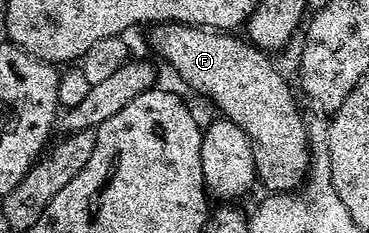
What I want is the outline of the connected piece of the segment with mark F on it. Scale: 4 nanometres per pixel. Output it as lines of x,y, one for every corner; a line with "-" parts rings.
157,23
149,31
152,31
148,35
149,45
180,74
181,81
212,100
223,118
234,122
246,133
252,145
259,184
263,184
270,193
288,193
299,188
307,176
312,149
309,149
306,125
294,95
281,73
266,57
267,52
243,38
234,37
235,34
189,27
187,23

